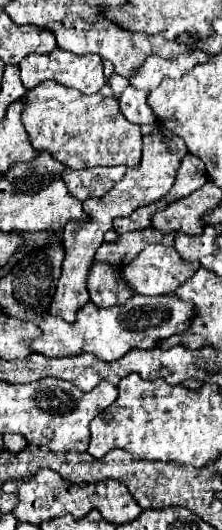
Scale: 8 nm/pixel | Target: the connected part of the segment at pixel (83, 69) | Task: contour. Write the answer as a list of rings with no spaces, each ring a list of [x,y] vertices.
[[[55,49],[53,53],[47,53],[47,55],[27,55],[27,59],[23,59],[19,63],[19,69],[21,69],[21,81],[23,81],[23,85],[27,89],[33,89],[43,81],[53,79],[53,81],[61,83],[63,87],[71,87],[71,89],[77,89],[77,91],[81,91],[85,95],[93,95],[105,85],[103,59],[99,55],[93,55],[93,53],[87,53],[87,55],[79,57],[79,55],[71,53],[71,51]]]

